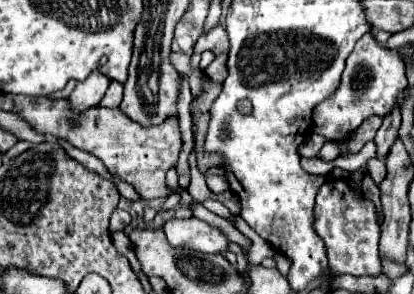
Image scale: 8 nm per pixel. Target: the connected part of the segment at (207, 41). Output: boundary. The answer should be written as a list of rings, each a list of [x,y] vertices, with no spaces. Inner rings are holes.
[[[217,24],[213,26],[209,32],[205,32],[197,44],[195,44],[195,54],[201,54],[206,50],[211,50],[215,54],[221,54],[221,52],[227,52],[229,50],[229,40],[227,40],[227,32]]]

